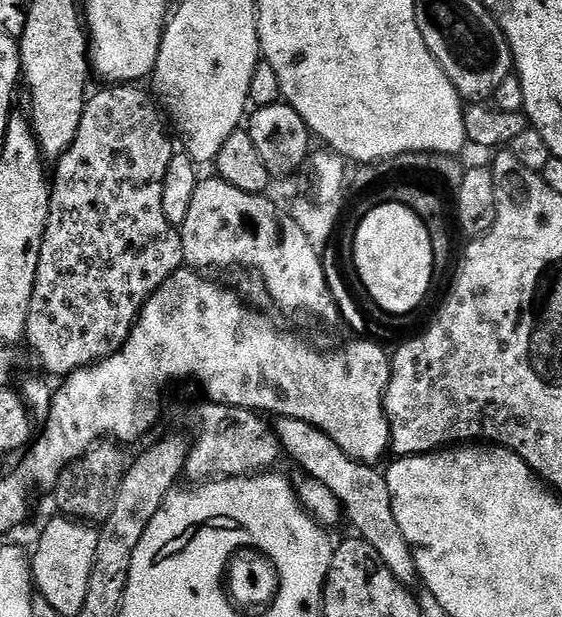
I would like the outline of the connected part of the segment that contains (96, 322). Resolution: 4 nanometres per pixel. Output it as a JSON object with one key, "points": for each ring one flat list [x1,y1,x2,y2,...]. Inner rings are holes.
{"points":[[105,85,102,91,94,90,91,97,86,98,83,121,79,121,79,133,75,133,75,141,71,141,71,145,61,154,60,159,56,160,54,167,57,168,54,171,52,168,51,171,49,214,45,216,43,253,39,253,39,269,35,273,35,289,31,293,31,309,27,313,25,339,37,350,42,365,58,377,71,375,79,369,90,367,92,363,100,363,108,355,114,355,127,341,133,323,137,320,137,314,143,309,145,302,153,296,155,289,159,289,159,285,163,285,163,281,167,281,167,277,182,270,185,262,180,230,173,227,171,221,167,221,167,213,163,211,163,181,167,178,167,165,171,165,171,157,175,154,174,136,167,126,166,116,158,100,141,87,144,86]]}

